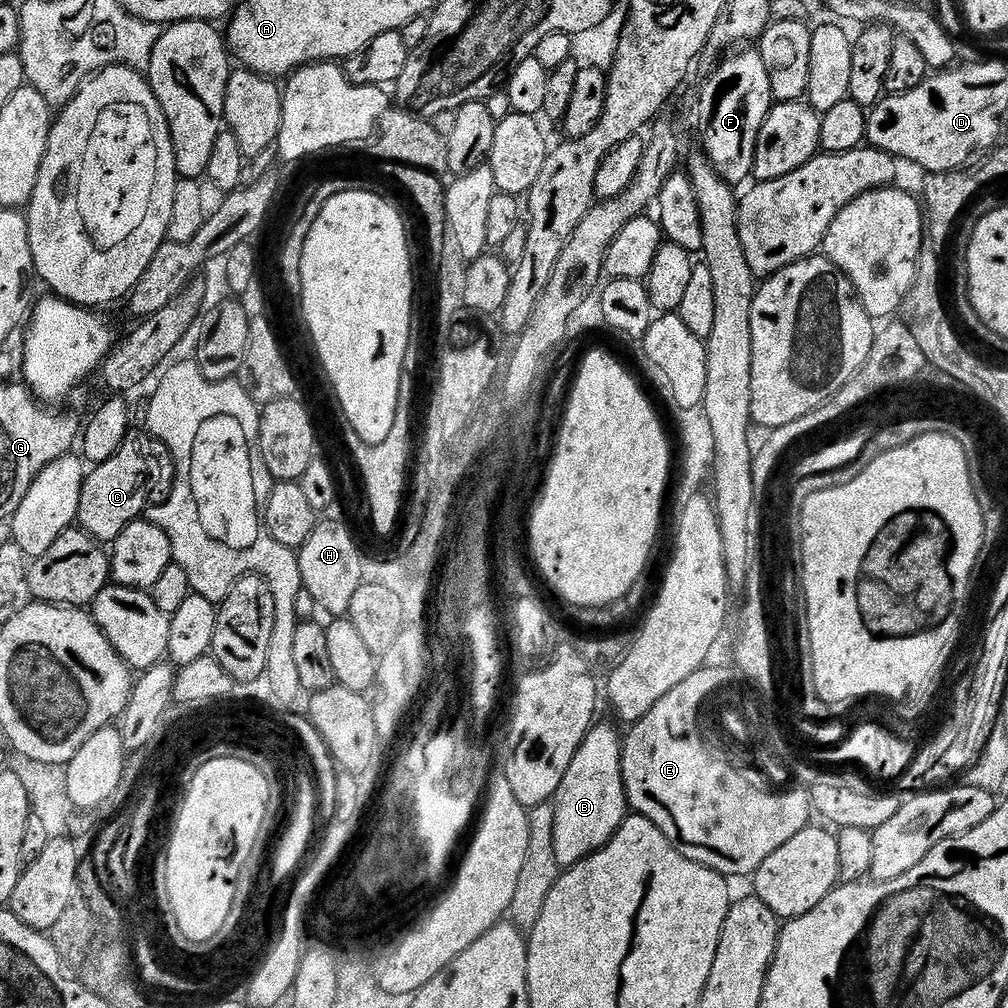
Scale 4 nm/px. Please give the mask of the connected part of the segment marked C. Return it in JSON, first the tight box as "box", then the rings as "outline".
{"box":[77,430,162,544],"outline":[[[144,430],[129,431],[114,456],[95,465],[86,476],[80,494],[77,525],[100,544],[111,544],[132,520],[139,519],[147,509],[146,502],[154,478],[162,472],[162,462],[156,457],[153,437]]]}

